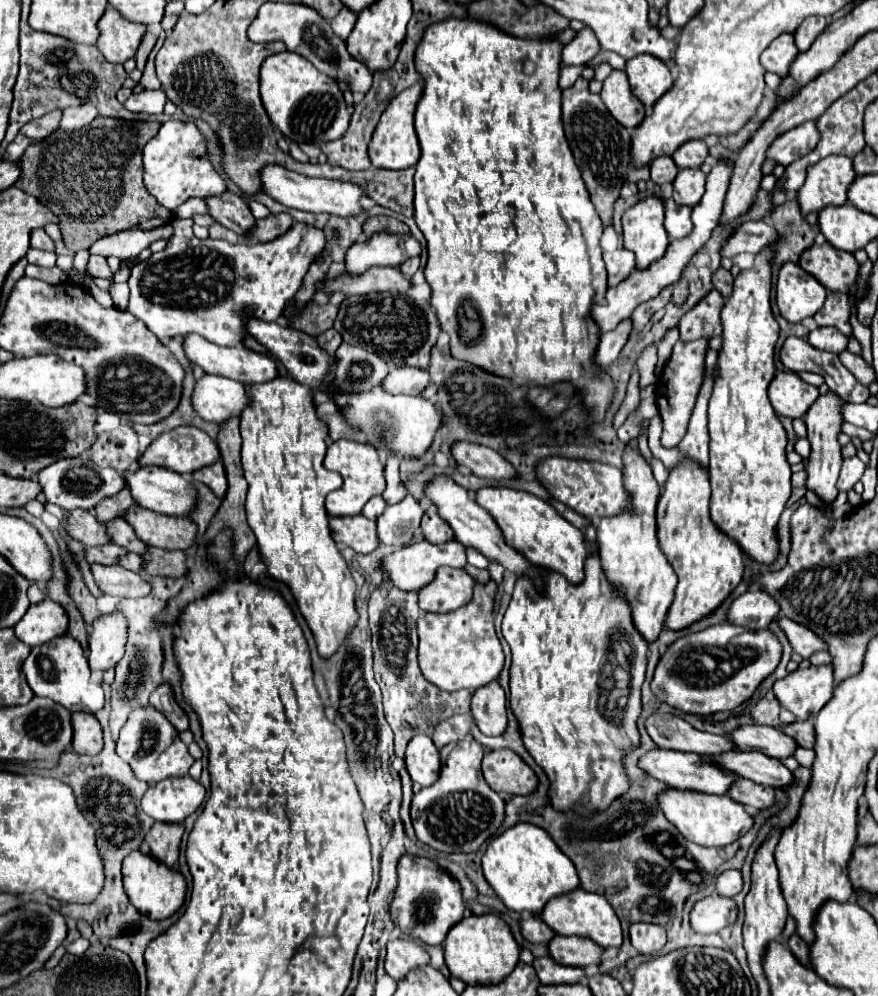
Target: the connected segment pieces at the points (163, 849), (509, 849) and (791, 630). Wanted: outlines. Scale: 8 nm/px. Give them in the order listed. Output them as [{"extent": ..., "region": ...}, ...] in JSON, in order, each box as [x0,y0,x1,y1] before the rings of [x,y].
[{"extent":[146,821,184,867],"region":[[[156,821],[146,835],[150,855],[168,867],[174,867],[180,853],[182,833],[184,833],[182,825],[164,825]]]},{"extent":[482,825,580,915],"region":[[[514,825],[496,837],[482,857],[482,869],[486,881],[504,905],[518,913],[528,911],[530,915],[540,915],[550,899],[580,887],[574,863],[556,847],[548,833],[536,829],[536,825]]]},{"extent":[776,617,824,659],"region":[[[778,617],[776,619],[780,629],[786,633],[792,649],[802,655],[804,659],[808,659],[814,651],[824,651],[824,641],[820,641],[820,637],[816,637],[808,627],[798,625],[796,621],[788,619],[788,617]]]}]

